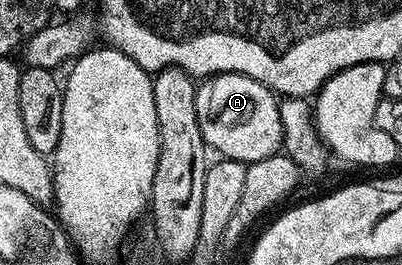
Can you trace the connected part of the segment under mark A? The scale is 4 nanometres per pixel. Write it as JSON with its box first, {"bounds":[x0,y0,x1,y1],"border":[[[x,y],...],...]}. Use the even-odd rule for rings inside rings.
{"bounds":[195,74,283,165],"border":[[[219,74],[204,78],[197,86],[195,107],[206,146],[212,150],[214,148],[222,158],[248,165],[282,150],[283,129],[278,98],[269,87],[254,78],[243,74]]]}

